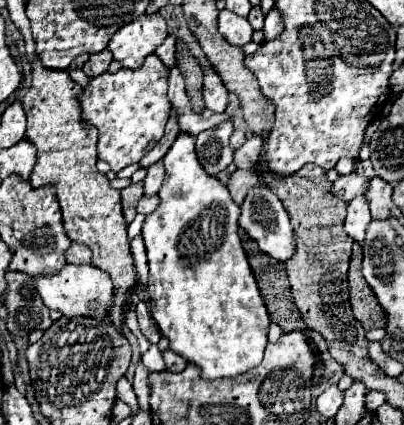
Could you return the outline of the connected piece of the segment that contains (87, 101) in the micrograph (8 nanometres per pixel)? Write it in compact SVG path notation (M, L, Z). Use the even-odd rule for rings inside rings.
M149 55L145 59L143 67L139 67L135 71L133 69L119 69L117 73L105 71L103 75L91 77L89 85L79 93L83 119L89 125L99 129L99 159L107 161L115 173L125 169L127 165L139 163L141 157L147 151L151 151L155 147L155 143L163 137L167 119L171 115L171 107L169 107L169 99L167 99L167 87L169 87L167 75L169 75L169 69L161 63L161 59L157 55Z

